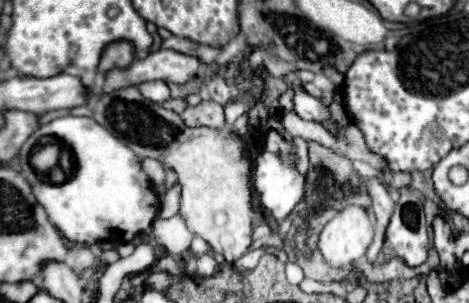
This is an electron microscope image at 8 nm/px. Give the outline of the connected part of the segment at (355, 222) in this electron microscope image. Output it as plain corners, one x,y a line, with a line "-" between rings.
346,206
322,228
318,250
332,268
344,268
364,258
372,236
372,216
360,206

